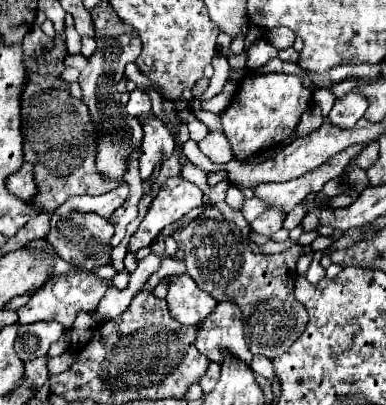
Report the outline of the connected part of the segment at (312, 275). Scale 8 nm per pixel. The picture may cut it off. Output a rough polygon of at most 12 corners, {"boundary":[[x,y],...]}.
{"boundary":[[315,253],[311,266],[307,270],[307,278],[311,284],[325,276],[325,268],[319,264],[322,256]]}

